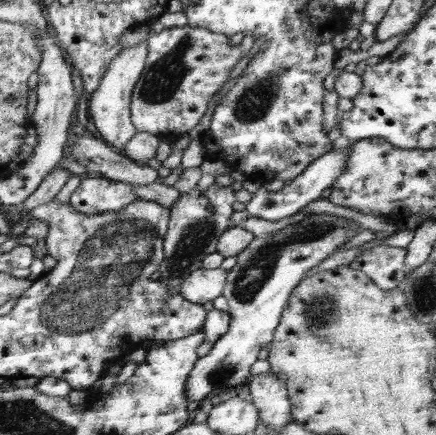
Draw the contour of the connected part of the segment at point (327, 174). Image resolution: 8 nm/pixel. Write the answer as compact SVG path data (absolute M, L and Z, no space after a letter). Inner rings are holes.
M349 146L341 151L328 151L322 156L316 157L309 165L306 171L301 172L295 179L292 179L290 184L284 185L277 192L270 192L265 187L261 187L253 198L245 203L245 210L249 216L256 216L256 218L264 218L264 220L282 220L286 216L292 216L299 213L307 204L313 200L321 198L321 193L330 190L332 182L335 178L340 176L340 173L346 166L346 159L349 153Z

